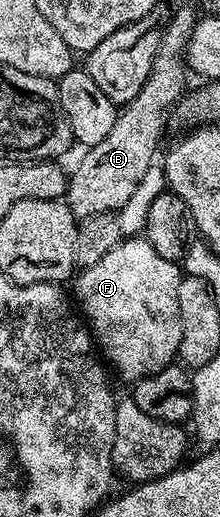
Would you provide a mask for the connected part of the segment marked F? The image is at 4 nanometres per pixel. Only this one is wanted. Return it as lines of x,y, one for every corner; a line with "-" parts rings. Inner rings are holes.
124,238
115,244
106,258
94,262
94,266
83,269
79,275
75,277
75,299
79,311
103,359
116,367
122,379
135,382
144,376
153,376
177,359
182,342
182,318
178,310
178,286
182,268
177,261
162,258
162,254
158,254
158,250
154,250
154,246
150,246
143,238

